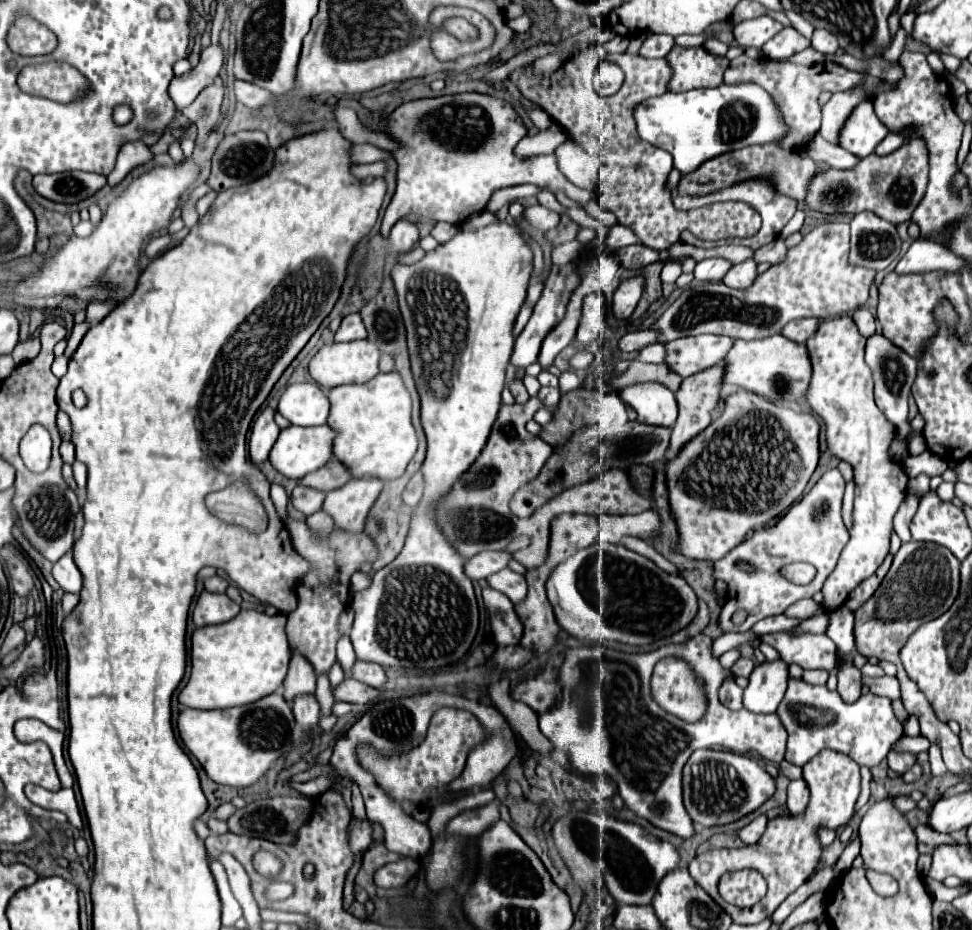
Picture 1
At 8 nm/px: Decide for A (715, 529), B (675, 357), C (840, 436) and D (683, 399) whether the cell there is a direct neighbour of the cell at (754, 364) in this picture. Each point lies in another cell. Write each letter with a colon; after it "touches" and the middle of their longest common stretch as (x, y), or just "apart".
A: touches (746, 390)
B: touches (729, 351)
C: touches (811, 370)
D: touches (722, 381)

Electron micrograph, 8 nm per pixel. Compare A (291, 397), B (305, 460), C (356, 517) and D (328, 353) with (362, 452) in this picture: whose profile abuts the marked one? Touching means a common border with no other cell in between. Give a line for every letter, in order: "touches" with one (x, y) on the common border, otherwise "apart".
A: touches (329, 407)
B: touches (334, 438)
C: touches (369, 476)
D: touches (354, 383)

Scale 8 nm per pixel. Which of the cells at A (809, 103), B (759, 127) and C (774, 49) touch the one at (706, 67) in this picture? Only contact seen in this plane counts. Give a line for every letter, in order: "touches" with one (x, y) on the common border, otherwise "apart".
A: touches (725, 71)
B: touches (695, 88)
C: apart

